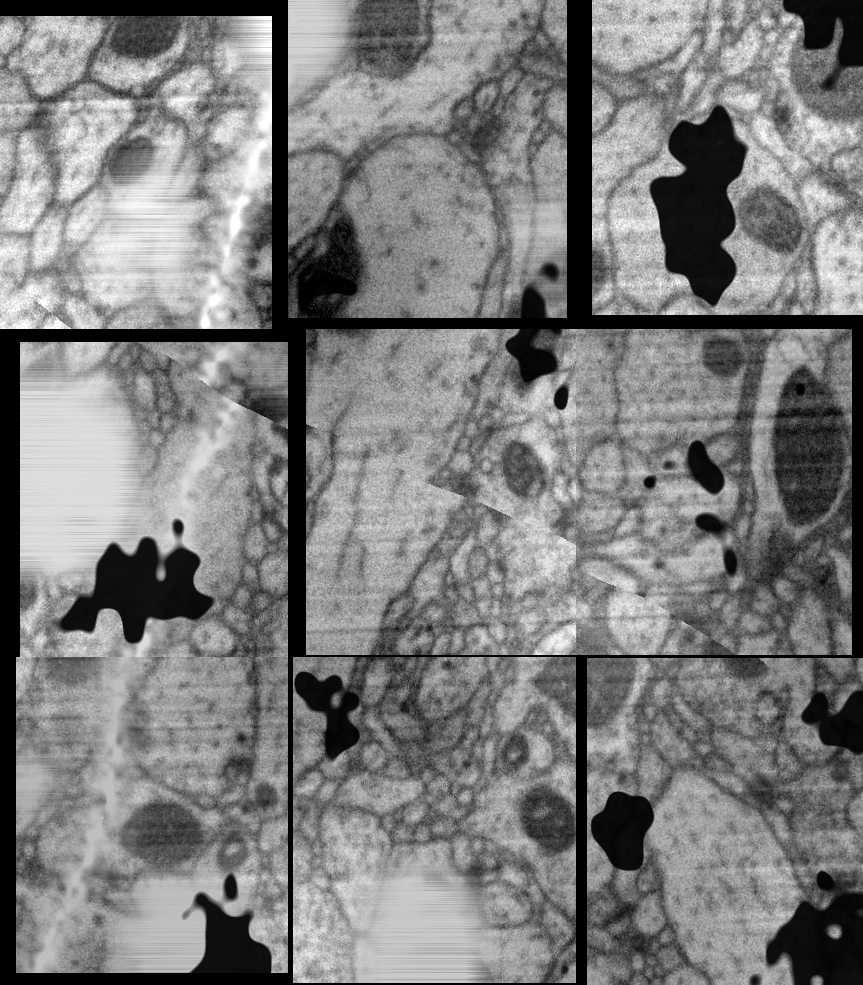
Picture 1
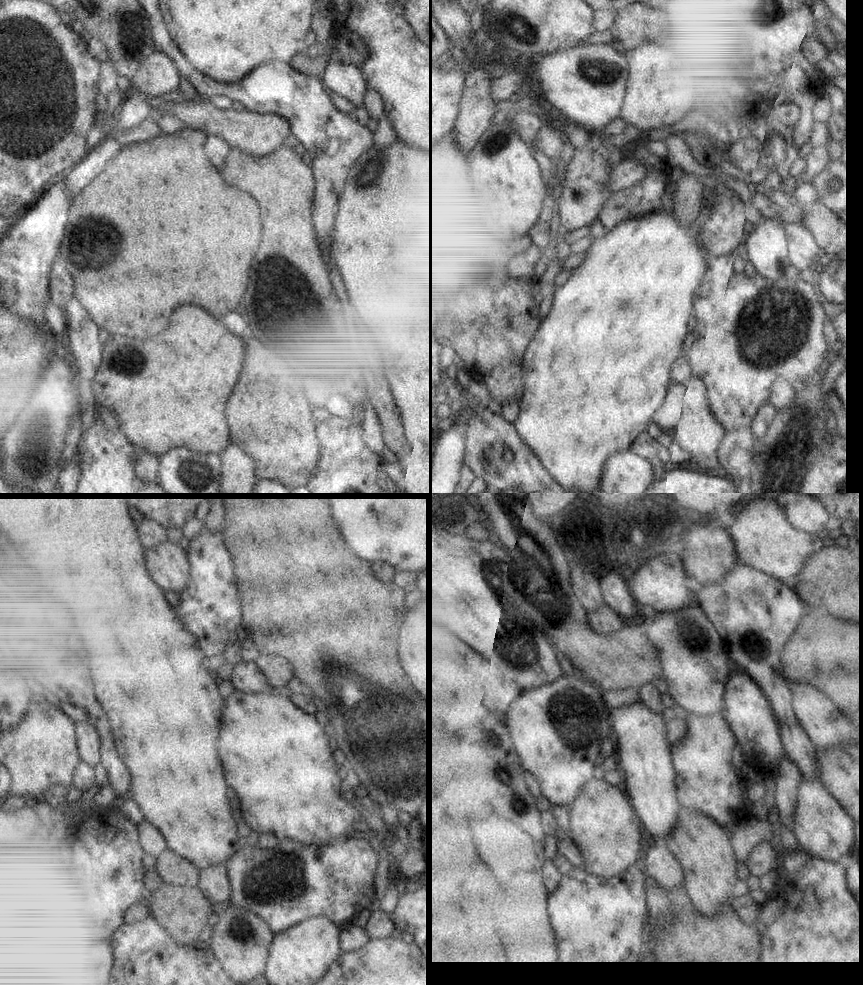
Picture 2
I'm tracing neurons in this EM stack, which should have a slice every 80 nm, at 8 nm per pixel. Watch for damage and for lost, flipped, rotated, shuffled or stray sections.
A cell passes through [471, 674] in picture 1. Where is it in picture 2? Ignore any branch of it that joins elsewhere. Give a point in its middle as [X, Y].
[6, 701]

